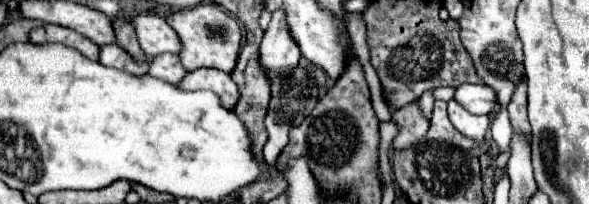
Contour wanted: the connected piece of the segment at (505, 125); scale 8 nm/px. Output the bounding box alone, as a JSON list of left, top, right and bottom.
[490,108,512,152]

